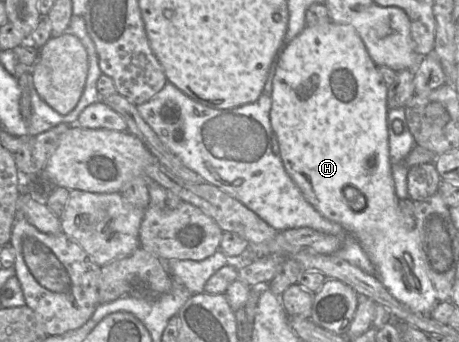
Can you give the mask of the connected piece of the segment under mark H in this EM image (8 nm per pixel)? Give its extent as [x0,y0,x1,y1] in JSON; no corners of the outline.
[271,21,439,316]

